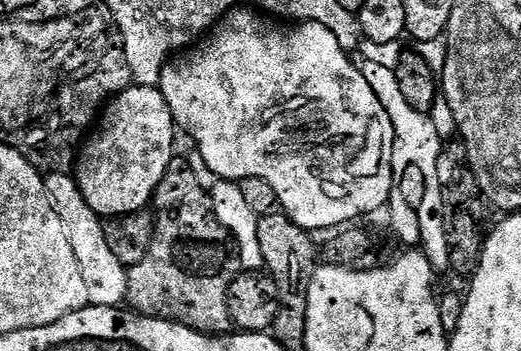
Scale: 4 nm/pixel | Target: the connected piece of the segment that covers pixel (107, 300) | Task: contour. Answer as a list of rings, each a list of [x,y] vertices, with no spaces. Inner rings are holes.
[[[69,172],[48,173],[45,176],[45,189],[55,214],[59,214],[59,222],[63,222],[63,234],[67,234],[67,242],[75,252],[75,262],[79,264],[79,274],[83,274],[90,305],[118,307],[125,300],[129,273],[126,265],[121,264],[115,254],[111,254],[111,246],[107,246],[102,217],[91,210],[91,206],[87,206],[76,179]]]

